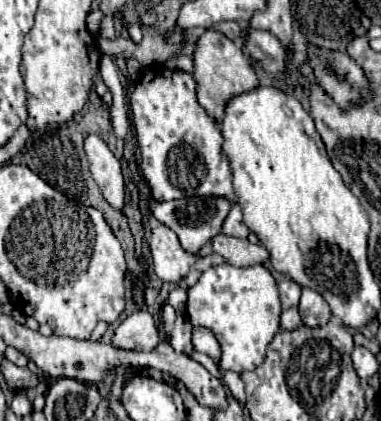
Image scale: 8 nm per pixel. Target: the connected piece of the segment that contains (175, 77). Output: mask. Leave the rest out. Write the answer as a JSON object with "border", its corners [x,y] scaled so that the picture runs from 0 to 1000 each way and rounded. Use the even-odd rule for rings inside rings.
{"border":[[[436,157],[383,166],[341,228],[341,257],[373,366],[373,423],[409,480],[483,466],[588,466],[614,480],[604,385],[583,366],[583,318],[520,247],[504,176]]]}

